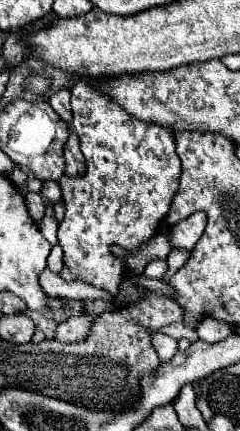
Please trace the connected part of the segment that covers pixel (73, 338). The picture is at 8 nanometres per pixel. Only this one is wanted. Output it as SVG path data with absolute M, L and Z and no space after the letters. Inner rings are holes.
M97 314L79 316L79 318L71 318L63 324L59 324L55 340L59 340L59 342L81 342L81 340L85 340L93 322L98 317Z

